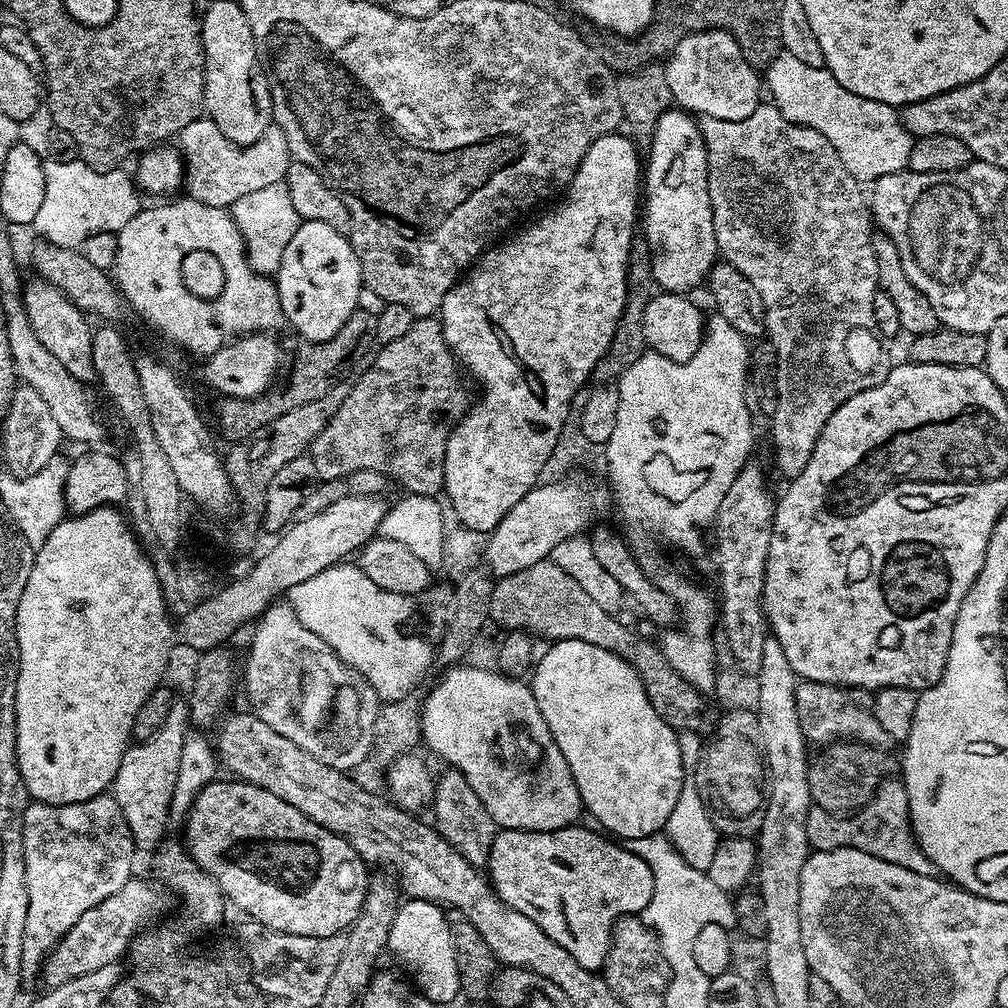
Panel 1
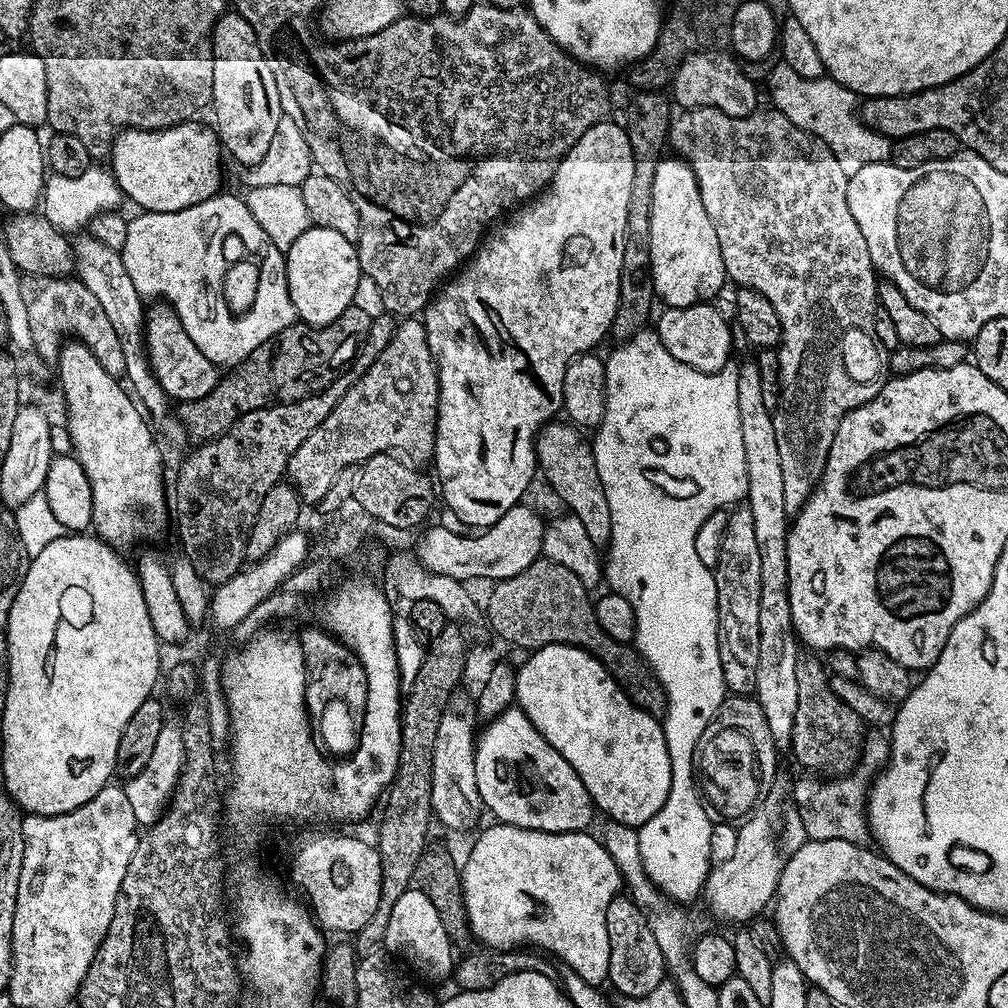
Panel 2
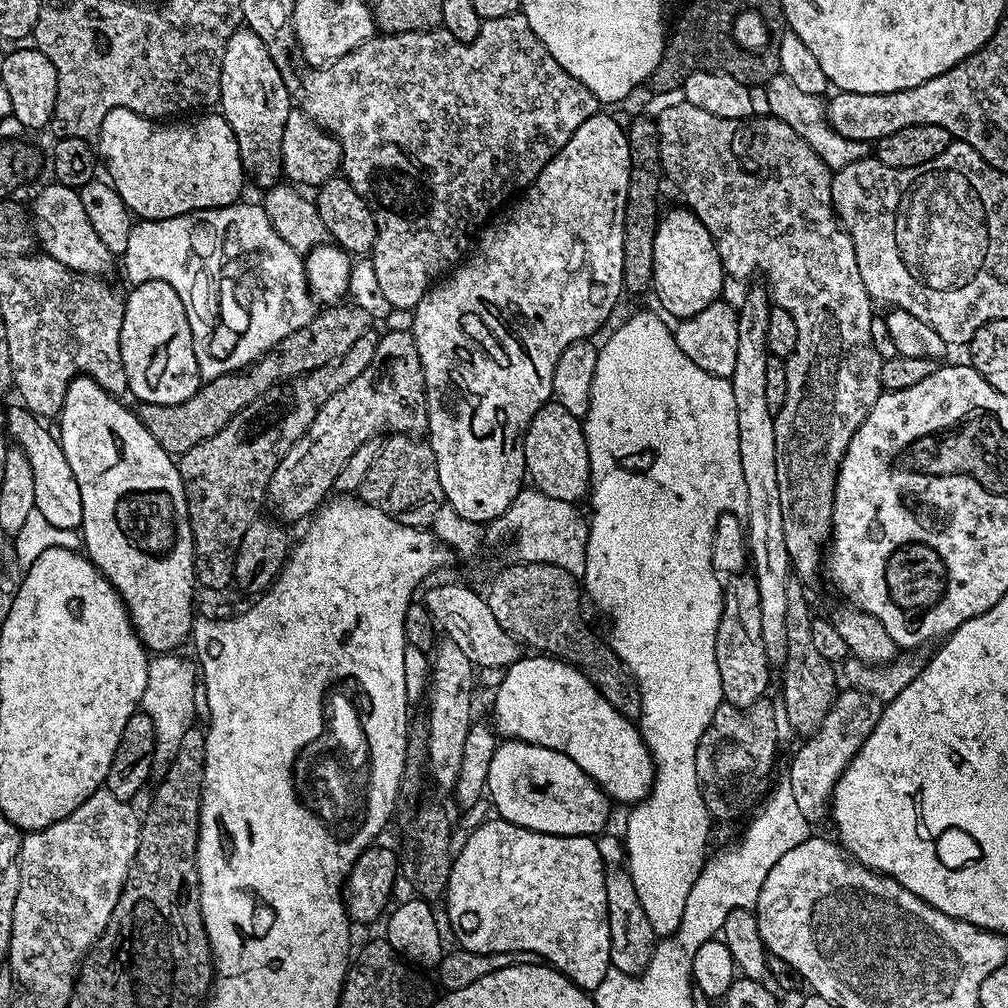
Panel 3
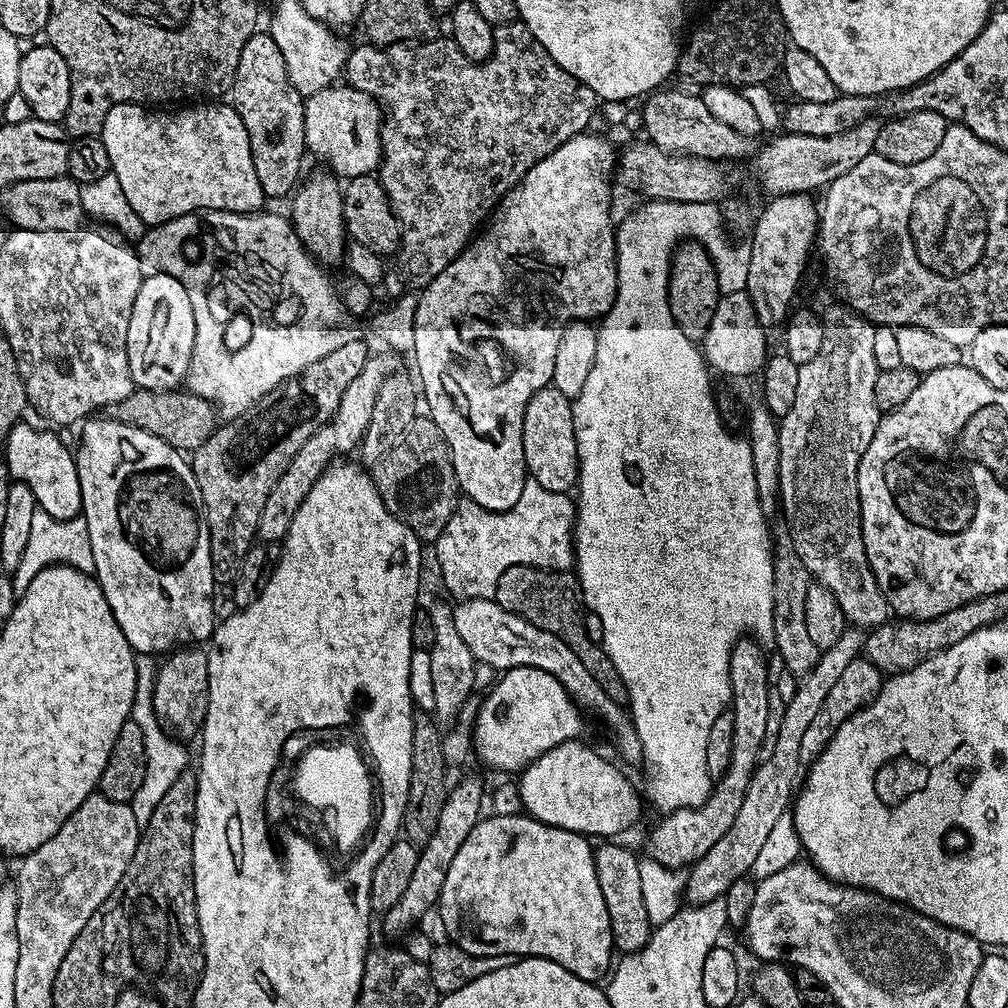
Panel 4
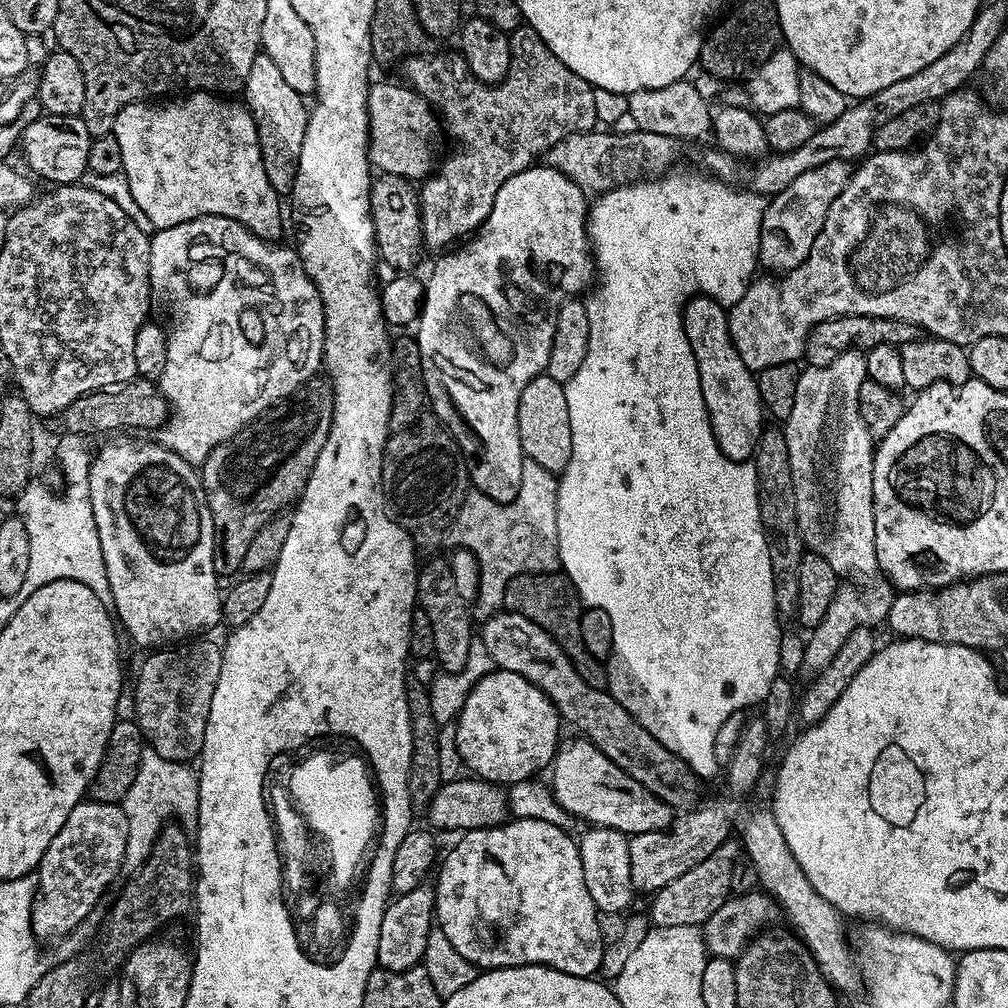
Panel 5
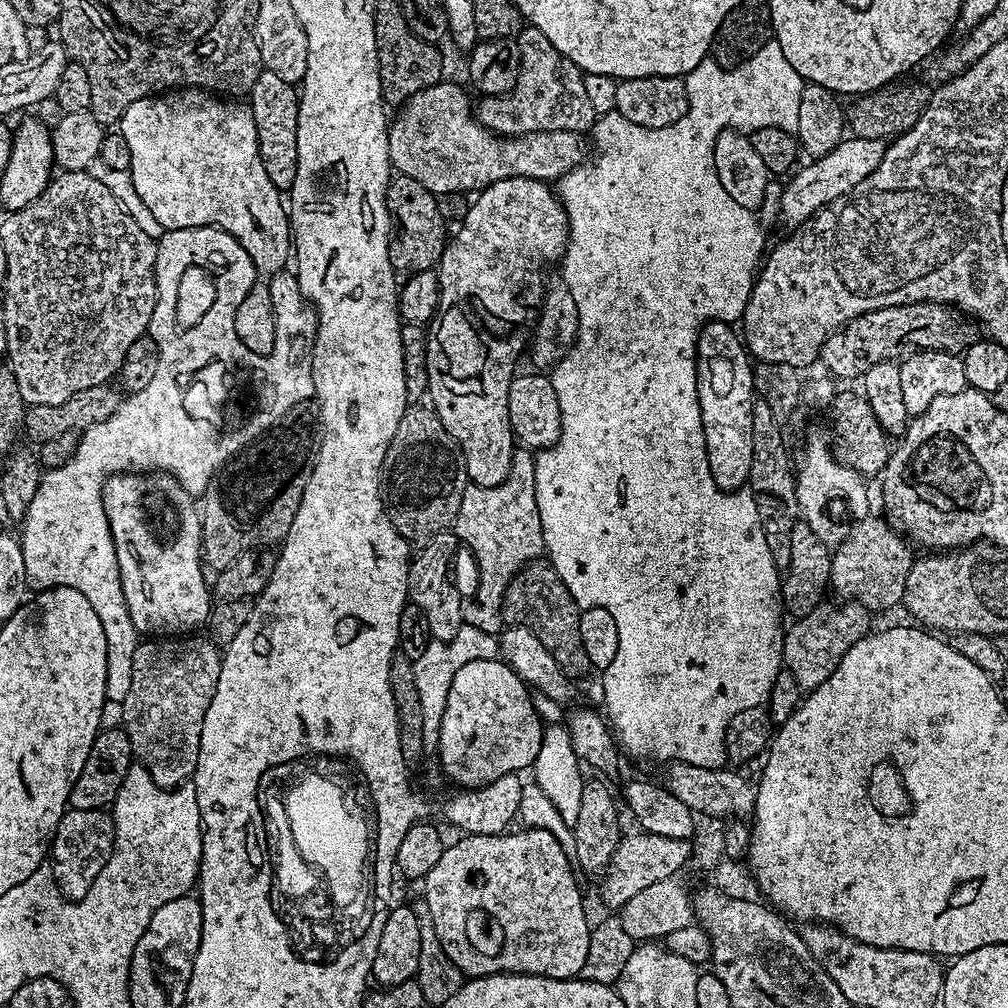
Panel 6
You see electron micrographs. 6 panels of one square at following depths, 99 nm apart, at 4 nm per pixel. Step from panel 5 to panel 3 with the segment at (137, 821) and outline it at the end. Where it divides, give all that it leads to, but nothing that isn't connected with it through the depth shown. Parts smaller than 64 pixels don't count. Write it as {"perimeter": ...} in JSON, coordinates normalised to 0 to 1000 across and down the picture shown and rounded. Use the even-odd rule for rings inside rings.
{"perimeter":[[[155,649],[147,656],[145,685],[141,685],[139,702],[149,708],[155,729],[155,748],[159,752],[170,751],[181,736],[181,728],[195,717],[194,694],[196,698],[196,677],[194,663],[179,649]]]}

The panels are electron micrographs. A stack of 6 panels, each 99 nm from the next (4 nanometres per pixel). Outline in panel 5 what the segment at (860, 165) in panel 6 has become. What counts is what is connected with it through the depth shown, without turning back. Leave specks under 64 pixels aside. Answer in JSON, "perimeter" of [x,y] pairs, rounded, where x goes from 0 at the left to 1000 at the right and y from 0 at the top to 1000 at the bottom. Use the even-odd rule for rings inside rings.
{"perimeter":[[[840,159],[819,161],[815,165],[808,165],[808,169],[800,169],[800,173],[792,173],[784,185],[762,198],[754,229],[752,262],[755,267],[763,266],[766,269],[763,271],[777,272],[796,264],[815,228],[821,205],[827,196],[831,196],[831,192],[835,192],[845,172],[846,168]]]}

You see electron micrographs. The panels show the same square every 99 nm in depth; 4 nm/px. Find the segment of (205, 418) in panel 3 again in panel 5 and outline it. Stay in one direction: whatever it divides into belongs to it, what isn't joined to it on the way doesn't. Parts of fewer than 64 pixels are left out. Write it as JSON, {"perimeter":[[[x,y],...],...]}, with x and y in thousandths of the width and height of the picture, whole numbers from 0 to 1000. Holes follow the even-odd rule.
{"perimeter":[[[136,375],[127,381],[85,390],[63,405],[58,411],[58,418],[66,432],[92,435],[91,433],[99,433],[102,429],[127,431],[130,430],[127,429],[130,425],[158,427],[167,418],[168,412],[167,397],[159,390],[158,384],[150,376]]]}

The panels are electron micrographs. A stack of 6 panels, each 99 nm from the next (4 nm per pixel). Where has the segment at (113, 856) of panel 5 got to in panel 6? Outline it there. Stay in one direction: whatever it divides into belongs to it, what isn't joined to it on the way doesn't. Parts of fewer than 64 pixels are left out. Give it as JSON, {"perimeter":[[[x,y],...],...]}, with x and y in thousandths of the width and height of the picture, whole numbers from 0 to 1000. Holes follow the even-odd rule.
{"perimeter":[[[68,801],[64,805],[50,834],[50,867],[56,873],[57,882],[63,888],[63,892],[87,892],[89,879],[95,877],[97,867],[101,867],[101,859],[105,859],[111,846],[114,818],[114,813],[103,804]]]}

